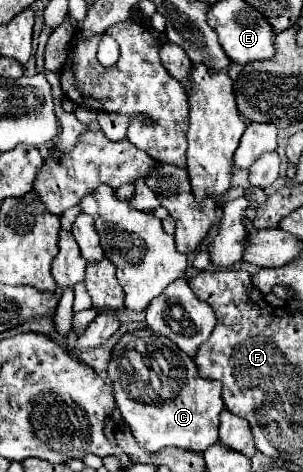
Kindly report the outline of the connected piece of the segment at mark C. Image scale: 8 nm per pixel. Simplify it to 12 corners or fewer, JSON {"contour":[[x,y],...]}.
{"contour":[[151,329],[107,375],[149,455],[217,443],[221,383]]}

